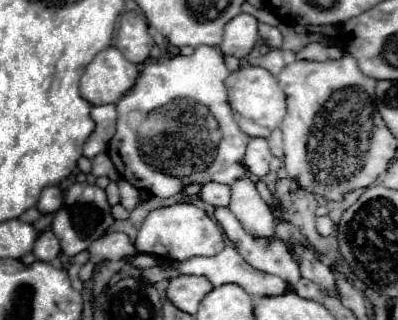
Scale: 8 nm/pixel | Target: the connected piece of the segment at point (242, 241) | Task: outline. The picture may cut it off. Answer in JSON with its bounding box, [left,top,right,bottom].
[215,208,301,284]

